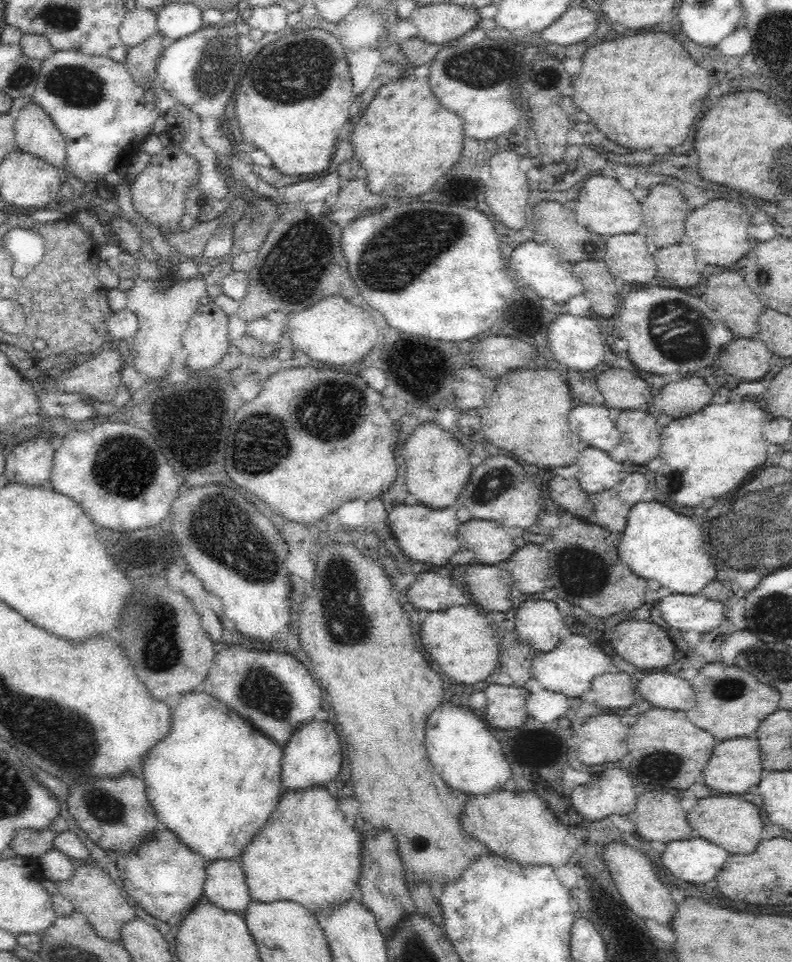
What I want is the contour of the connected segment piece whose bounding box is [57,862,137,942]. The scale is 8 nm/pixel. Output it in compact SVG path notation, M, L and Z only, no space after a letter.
M89 862L76 868L75 873L68 880L57 883L57 889L58 893L75 905L76 911L81 912L88 919L92 929L103 940L120 942L122 925L137 917L133 902L112 880L112 877Z

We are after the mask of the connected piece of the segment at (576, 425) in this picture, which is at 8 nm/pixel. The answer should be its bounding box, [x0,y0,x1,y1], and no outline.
[567,404,620,453]

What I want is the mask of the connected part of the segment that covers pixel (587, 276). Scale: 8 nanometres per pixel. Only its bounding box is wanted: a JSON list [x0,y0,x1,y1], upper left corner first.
[570,260,618,318]

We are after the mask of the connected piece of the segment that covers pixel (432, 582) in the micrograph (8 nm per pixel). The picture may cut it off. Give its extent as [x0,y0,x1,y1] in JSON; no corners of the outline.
[408,570,464,610]

